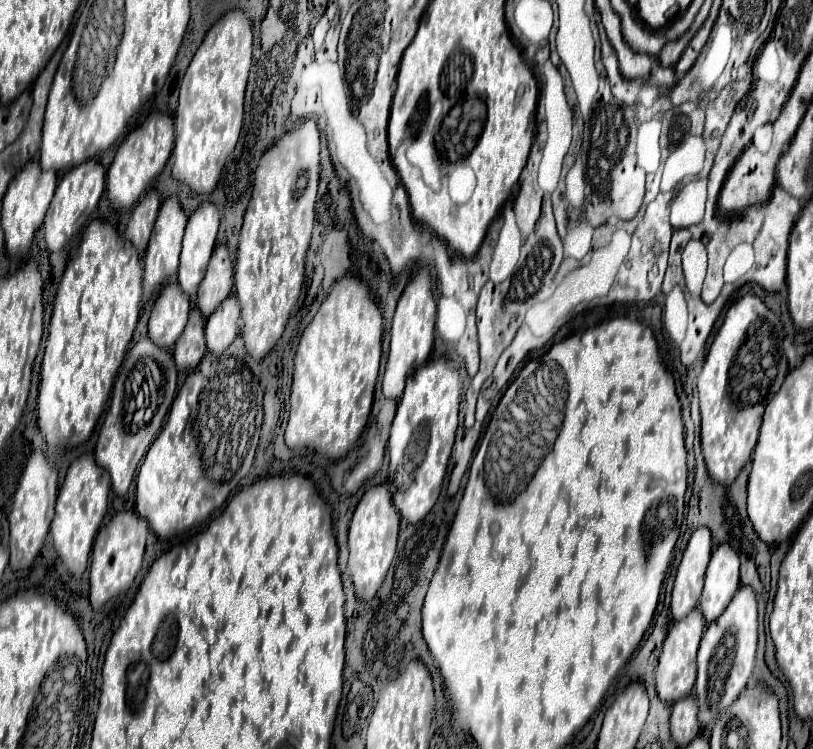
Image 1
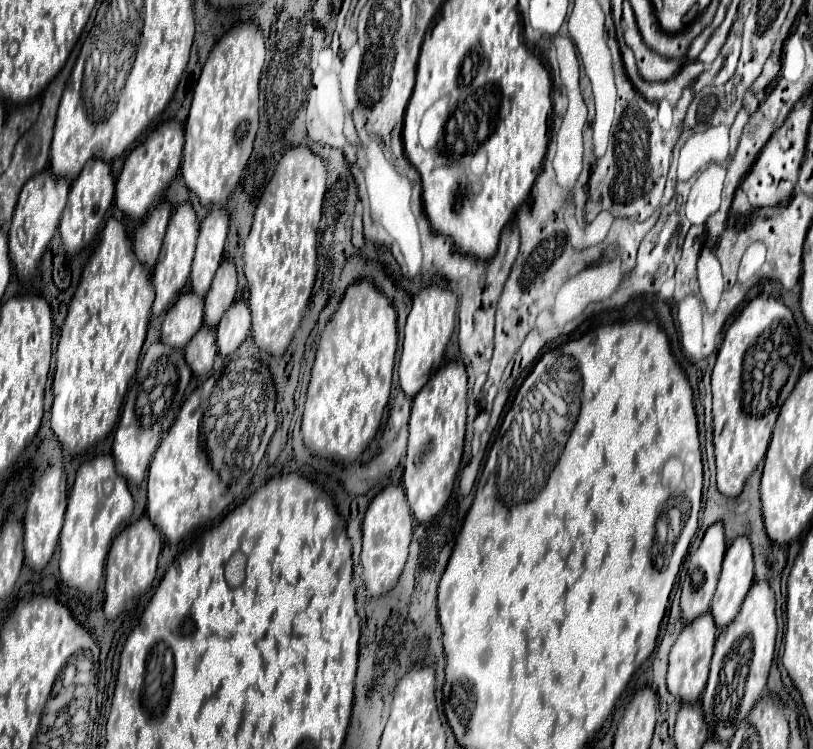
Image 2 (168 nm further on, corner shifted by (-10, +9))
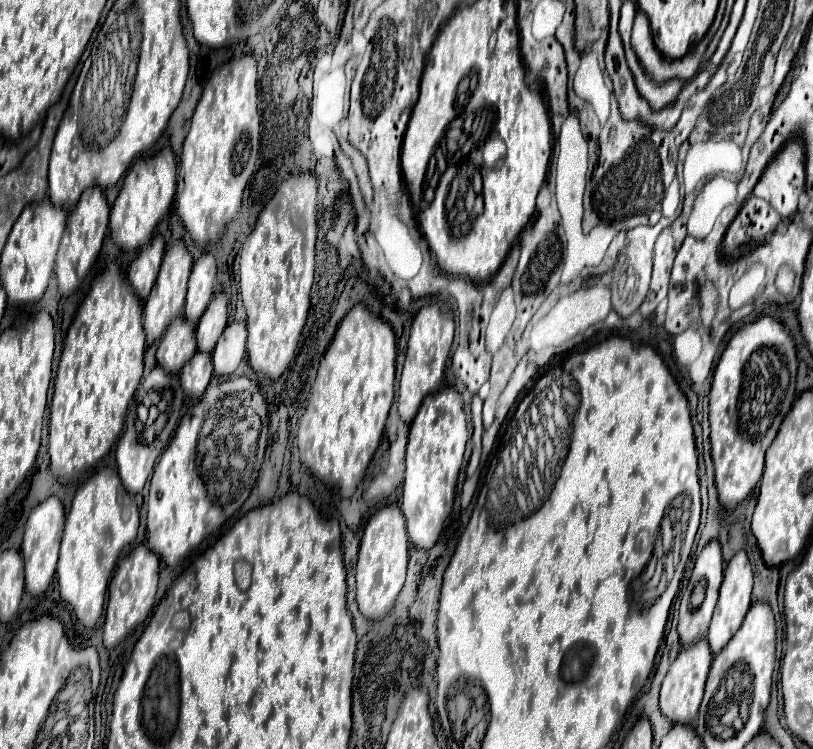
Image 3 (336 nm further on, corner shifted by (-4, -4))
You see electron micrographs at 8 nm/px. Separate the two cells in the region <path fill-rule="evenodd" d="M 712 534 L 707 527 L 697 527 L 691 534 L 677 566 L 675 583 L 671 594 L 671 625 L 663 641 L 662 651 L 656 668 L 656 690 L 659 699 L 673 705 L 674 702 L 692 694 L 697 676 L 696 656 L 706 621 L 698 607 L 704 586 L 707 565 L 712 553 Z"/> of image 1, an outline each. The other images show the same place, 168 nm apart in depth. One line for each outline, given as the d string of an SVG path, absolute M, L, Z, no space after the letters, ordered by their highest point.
M697 527L691 534L677 566L671 594L671 620L685 619L698 607L704 586L707 565L712 553L712 534L707 527Z
M695 607L685 619L671 620L669 631L663 641L656 668L656 690L659 699L673 705L674 702L692 694L697 676L696 656L706 621L699 607Z

